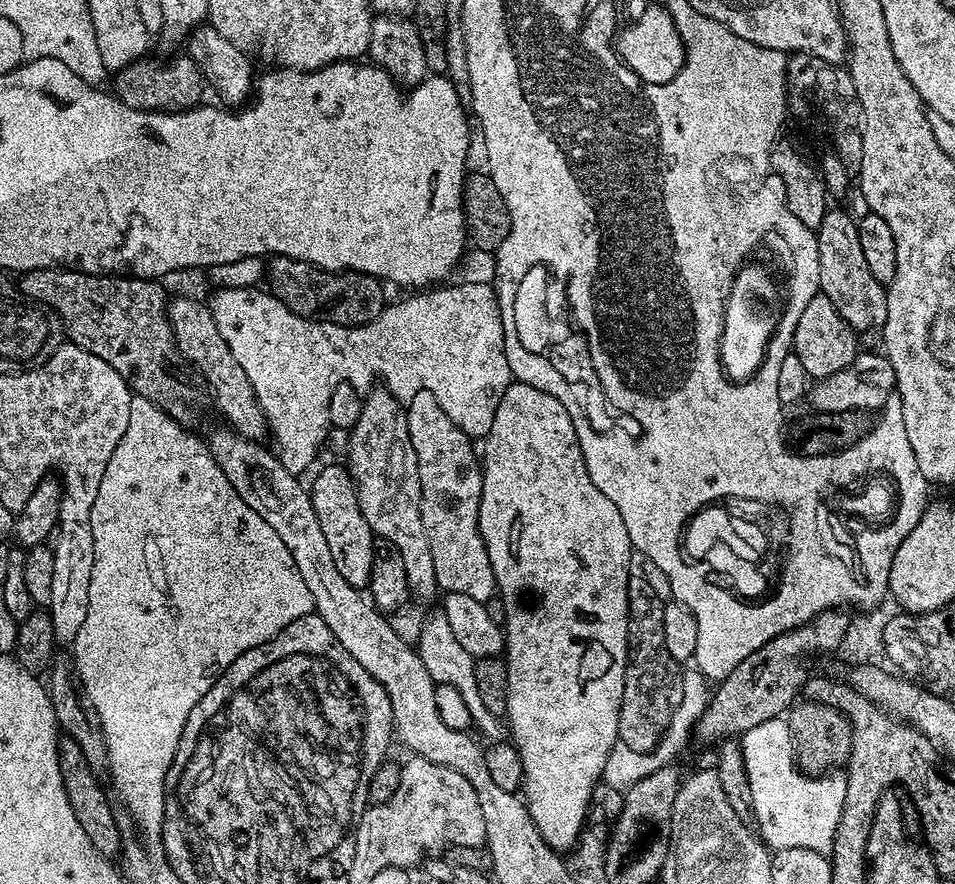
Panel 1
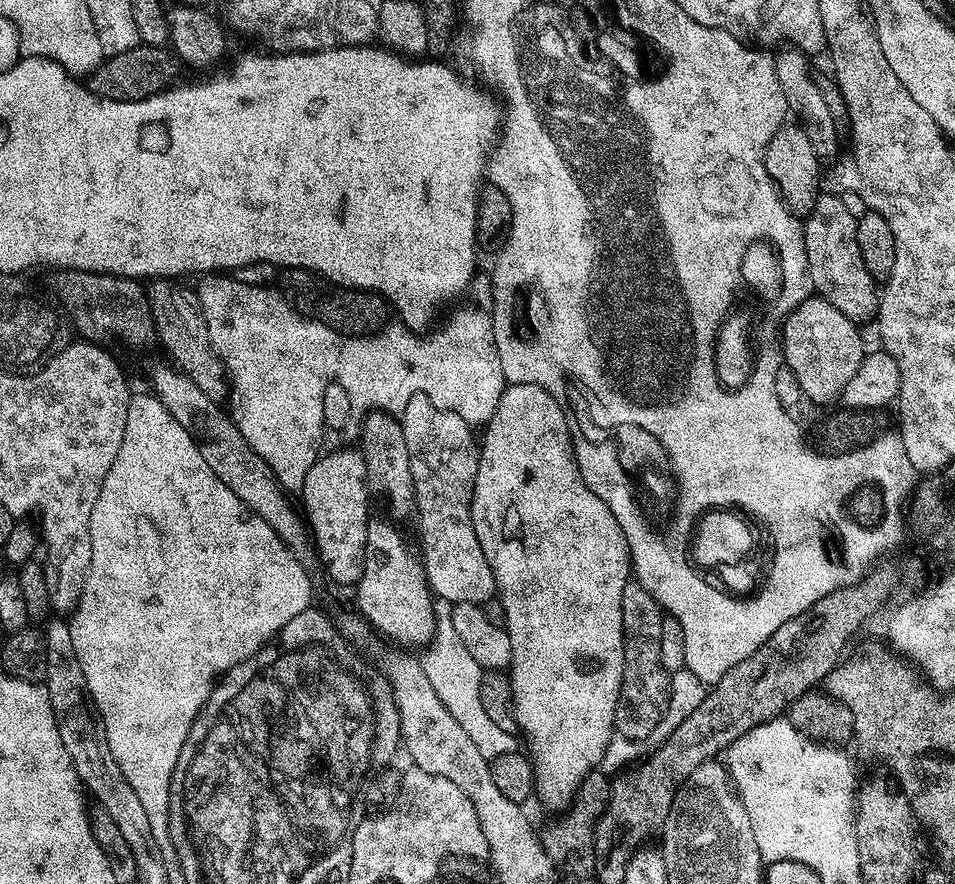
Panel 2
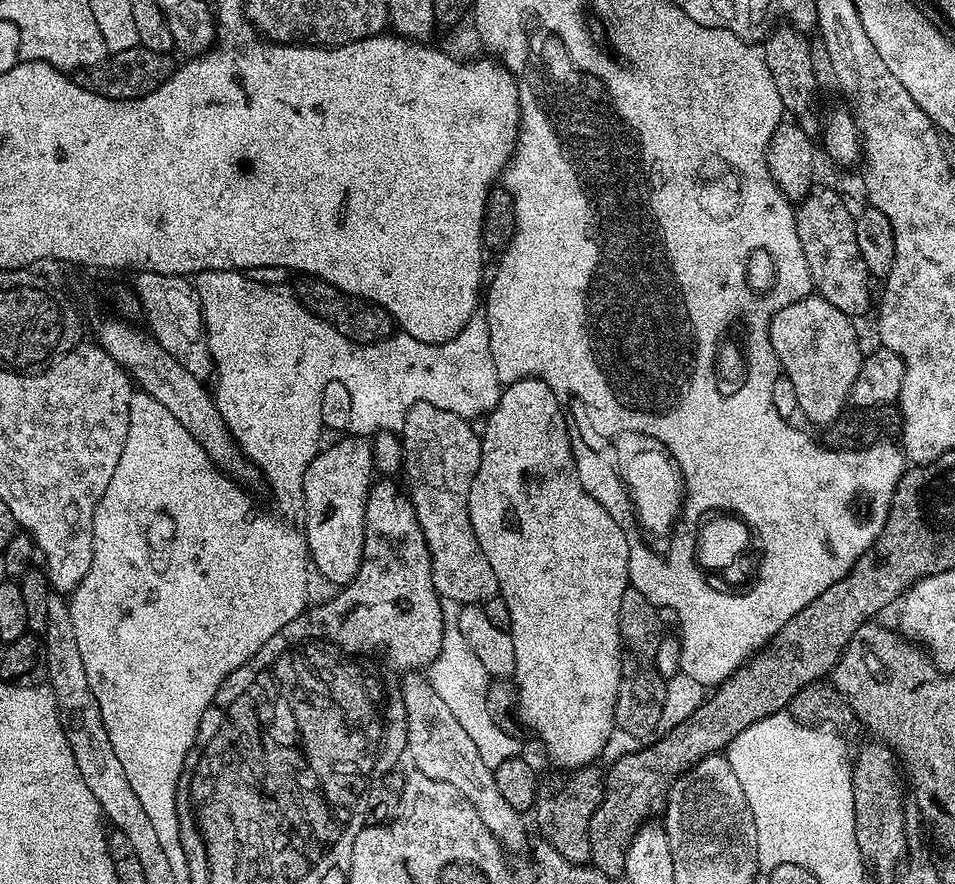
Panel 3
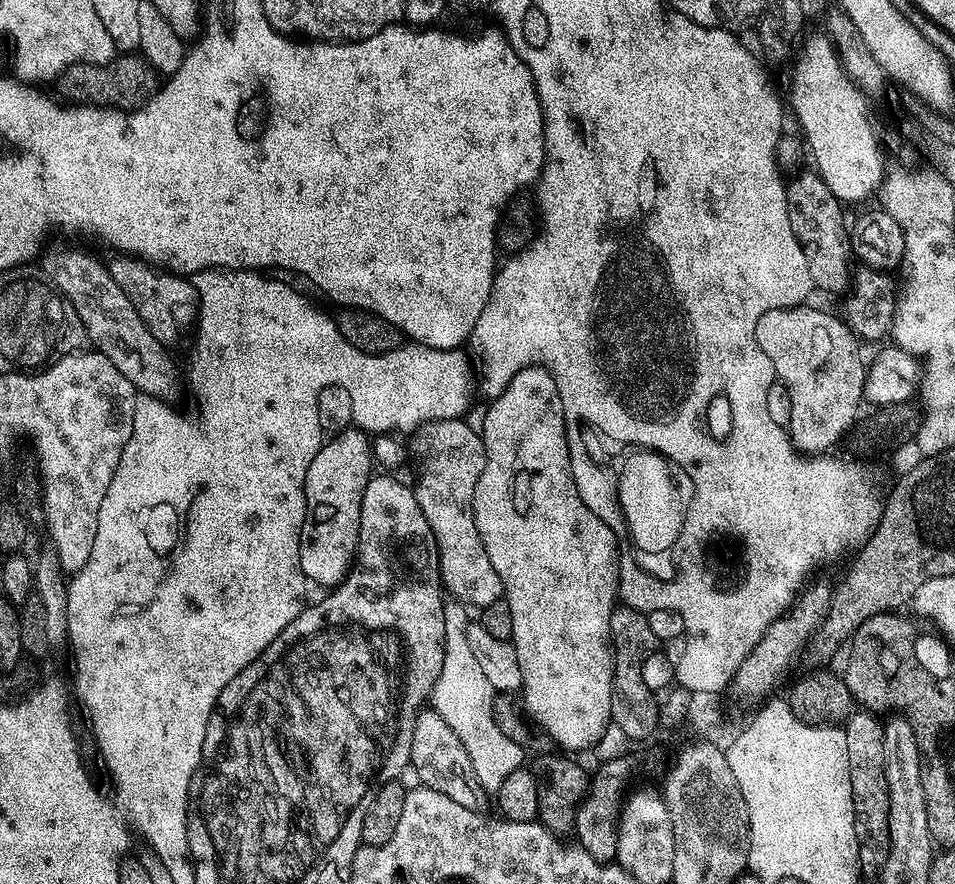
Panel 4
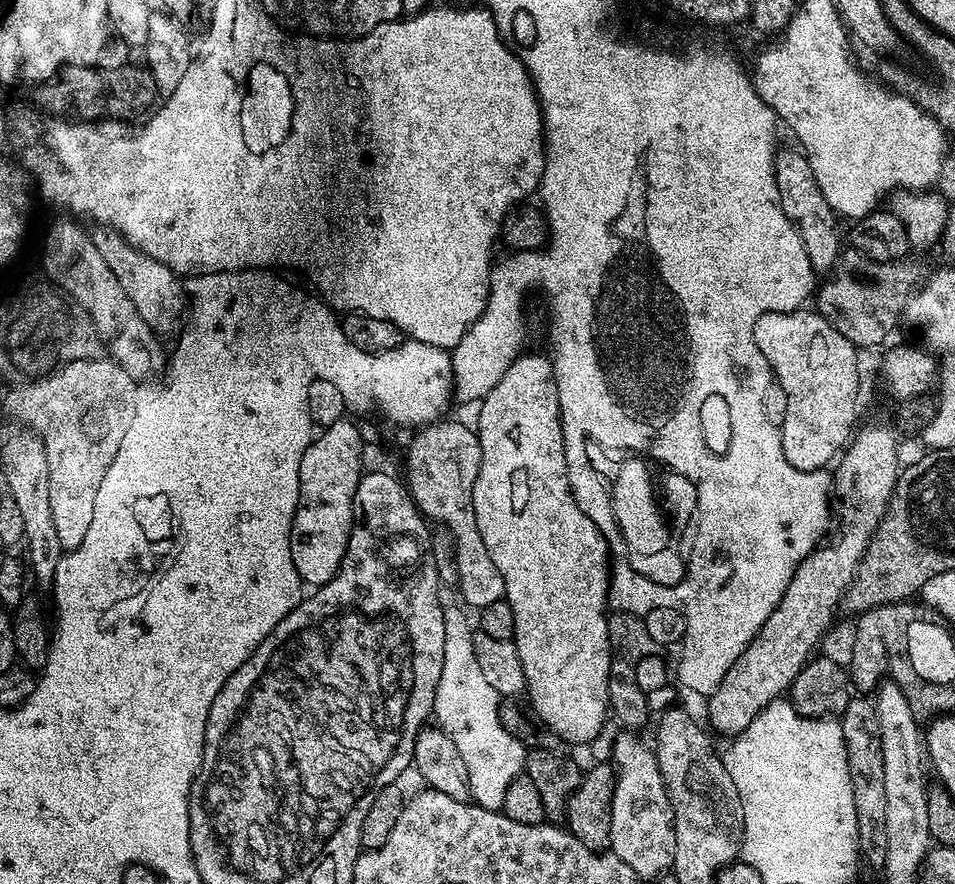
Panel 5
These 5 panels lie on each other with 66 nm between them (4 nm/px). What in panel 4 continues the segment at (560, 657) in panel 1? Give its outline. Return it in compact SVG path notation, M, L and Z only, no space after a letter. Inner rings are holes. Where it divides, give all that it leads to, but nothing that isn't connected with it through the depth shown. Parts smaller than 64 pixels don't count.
M535 367L522 370L516 374L496 397L484 416L484 453L486 454L486 466L482 466L482 474L478 478L478 486L474 486L474 498L472 499L472 513L474 522L478 526L478 534L482 538L482 546L486 550L486 558L494 565L494 570L504 587L502 599L510 606L510 615L514 617L514 634L512 645L518 654L518 666L522 666L522 704L527 715L533 721L541 724L549 741L553 745L561 744L561 749L572 754L580 754L583 748L591 749L602 738L602 734L612 723L612 635L610 634L610 618L612 611L618 606L618 589L620 586L620 549L614 530L582 502L578 494L578 486L572 477L570 466L570 450L568 449L568 435L564 425L564 411L562 410L562 398L558 398L558 386L554 378L545 368Z

